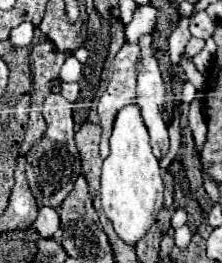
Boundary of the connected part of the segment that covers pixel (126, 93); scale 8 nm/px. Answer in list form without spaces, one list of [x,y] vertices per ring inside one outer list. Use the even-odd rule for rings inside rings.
[[[123,44],[123,48],[115,56],[109,86],[99,100],[99,120],[101,120],[99,124],[103,128],[101,158],[109,156],[109,136],[111,136],[117,112],[135,100],[139,60],[141,60],[139,44]]]

